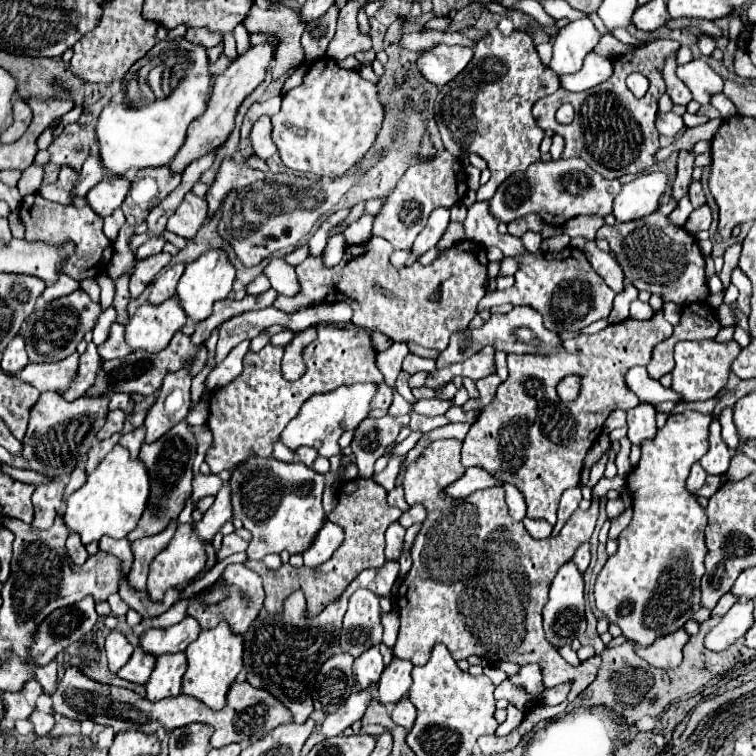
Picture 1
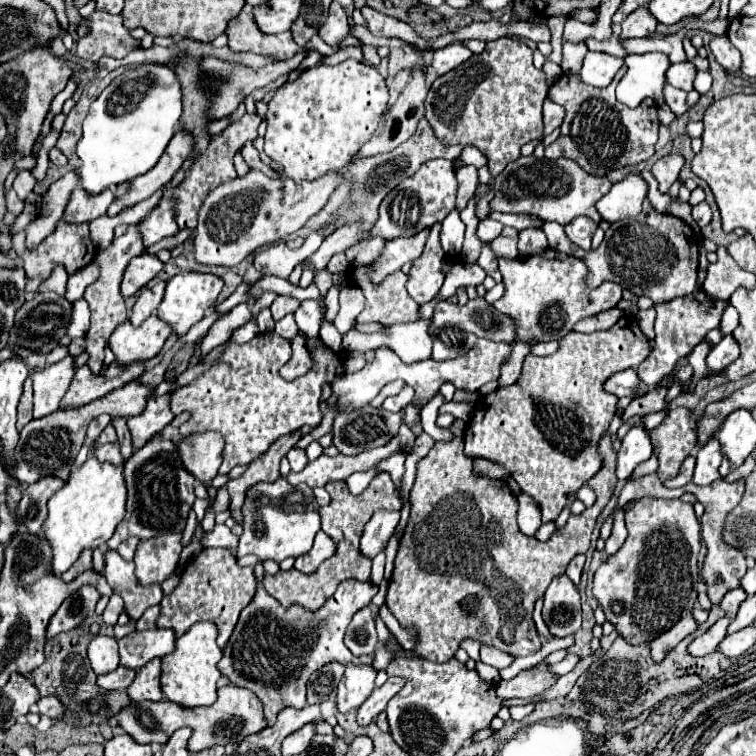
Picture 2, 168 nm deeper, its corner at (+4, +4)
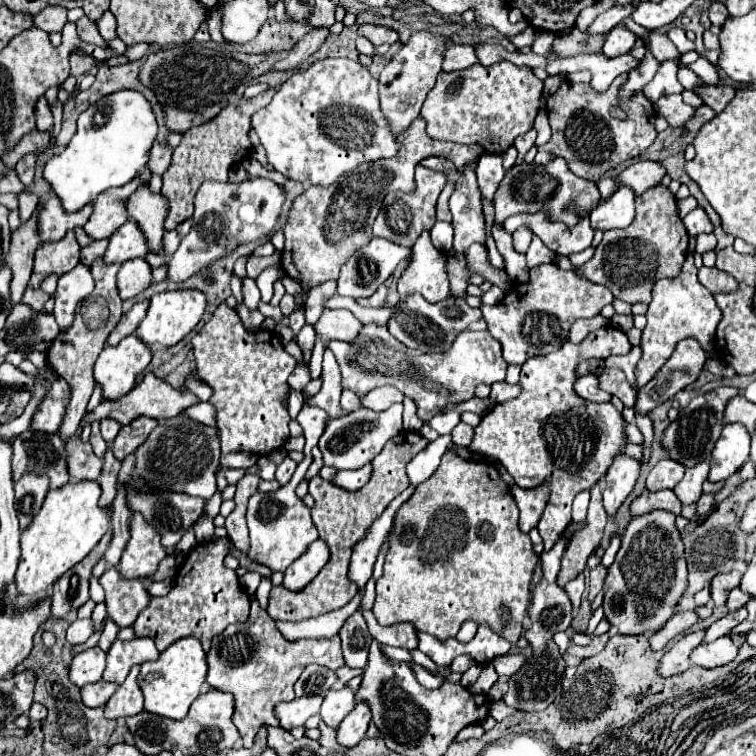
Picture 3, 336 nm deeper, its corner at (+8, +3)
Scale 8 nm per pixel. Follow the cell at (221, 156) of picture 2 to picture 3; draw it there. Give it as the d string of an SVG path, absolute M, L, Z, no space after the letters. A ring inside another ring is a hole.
M269 87L267 91L252 99L242 99L237 105L227 105L215 115L211 121L203 123L201 127L191 127L183 133L183 139L177 149L173 149L173 161L171 167L163 173L163 189L161 193L169 199L169 213L165 219L165 229L171 231L185 219L193 215L193 197L203 181L229 181L229 169L237 163L241 163L247 155L251 155L251 141L249 141L249 129L251 129L251 115L253 111L259 111L265 107L275 95L275 89Z

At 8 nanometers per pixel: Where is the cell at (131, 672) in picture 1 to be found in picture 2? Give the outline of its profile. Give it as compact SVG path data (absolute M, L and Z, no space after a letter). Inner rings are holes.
M119 666L117 670L113 670L113 672L109 672L109 674L101 674L99 678L97 678L97 684L103 688L103 690L125 690L125 688L129 688L129 684L133 682L133 678L135 678L135 672L133 670L129 670L129 668L125 668L125 666Z

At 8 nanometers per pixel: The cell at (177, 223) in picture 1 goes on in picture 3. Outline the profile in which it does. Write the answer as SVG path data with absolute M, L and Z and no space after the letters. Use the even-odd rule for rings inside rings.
M125 223L121 229L117 229L111 239L109 239L109 247L103 255L103 263L111 265L111 263L125 263L129 259L135 257L143 257L145 251L145 239L143 235L137 231L135 223Z

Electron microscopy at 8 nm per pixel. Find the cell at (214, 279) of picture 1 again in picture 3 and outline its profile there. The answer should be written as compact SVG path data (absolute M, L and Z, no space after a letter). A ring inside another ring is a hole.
M165 291L159 295L153 295L149 301L149 309L145 319L139 323L135 329L135 335L147 343L147 345L163 345L163 347L173 347L177 345L183 337L187 337L193 327L201 321L205 313L205 295L201 291Z

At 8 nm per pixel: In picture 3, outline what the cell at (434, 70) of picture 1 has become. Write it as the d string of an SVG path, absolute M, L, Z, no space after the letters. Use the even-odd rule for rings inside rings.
M451 45L445 51L443 71L463 71L475 63L477 63L477 55L473 45Z

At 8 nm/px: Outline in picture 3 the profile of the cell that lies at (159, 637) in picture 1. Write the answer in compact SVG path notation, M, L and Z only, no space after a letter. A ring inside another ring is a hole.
M133 639L133 641L115 641L107 651L107 667L103 671L103 681L121 685L125 675L133 665L145 661L157 661L159 651L155 649L153 639Z

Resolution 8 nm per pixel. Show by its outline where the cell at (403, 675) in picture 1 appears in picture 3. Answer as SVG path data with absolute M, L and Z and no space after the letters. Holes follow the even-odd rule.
M357 703L355 709L341 721L341 727L337 727L337 743L343 749L355 747L367 733L371 721L371 711L367 703Z

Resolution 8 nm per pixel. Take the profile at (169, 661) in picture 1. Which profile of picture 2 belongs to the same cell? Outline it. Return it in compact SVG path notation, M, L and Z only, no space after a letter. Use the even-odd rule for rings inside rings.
M153 658L151 662L147 662L137 672L133 684L127 688L127 694L135 702L163 700L163 692L161 692L161 658Z

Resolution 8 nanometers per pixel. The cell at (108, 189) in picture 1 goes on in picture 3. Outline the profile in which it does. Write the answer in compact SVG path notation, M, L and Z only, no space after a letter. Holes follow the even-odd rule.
M51 195L41 207L41 211L37 213L39 239L41 243L59 241L65 237L69 229L83 227L85 219L89 219L89 207L83 207L81 211L75 211L73 215L65 215L65 211L61 211L61 203L57 203L57 199L53 199Z

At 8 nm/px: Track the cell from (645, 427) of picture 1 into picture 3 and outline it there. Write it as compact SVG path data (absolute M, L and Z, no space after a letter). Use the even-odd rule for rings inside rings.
M625 453L619 455L609 467L609 473L605 475L605 489L603 489L603 507L609 517L617 513L617 509L625 503L627 495L633 491L635 481L639 477L639 467L641 463L627 457Z

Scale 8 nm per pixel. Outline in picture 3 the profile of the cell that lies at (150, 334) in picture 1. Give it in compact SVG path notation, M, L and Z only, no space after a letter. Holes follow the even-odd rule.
M135 335L125 337L117 347L105 347L93 367L93 379L101 387L103 401L117 401L127 395L149 361L149 347Z

